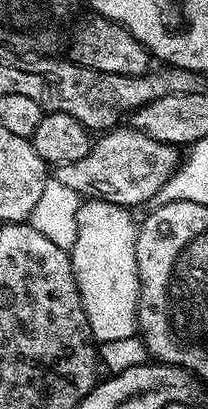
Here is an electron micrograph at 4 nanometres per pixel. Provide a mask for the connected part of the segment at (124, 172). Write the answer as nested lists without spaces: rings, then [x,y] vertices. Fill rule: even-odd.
[[[118,126],[106,131],[102,136],[105,137],[94,143],[92,150],[87,154],[87,158],[79,158],[79,162],[56,165],[56,180],[63,182],[63,186],[75,190],[83,198],[106,200],[130,210],[136,209],[136,204],[145,204],[148,200],[153,199],[153,201],[156,201],[160,197],[165,183],[173,177],[177,170],[179,163],[178,149],[172,144],[164,144],[147,134],[143,134],[139,129],[132,126]]]

